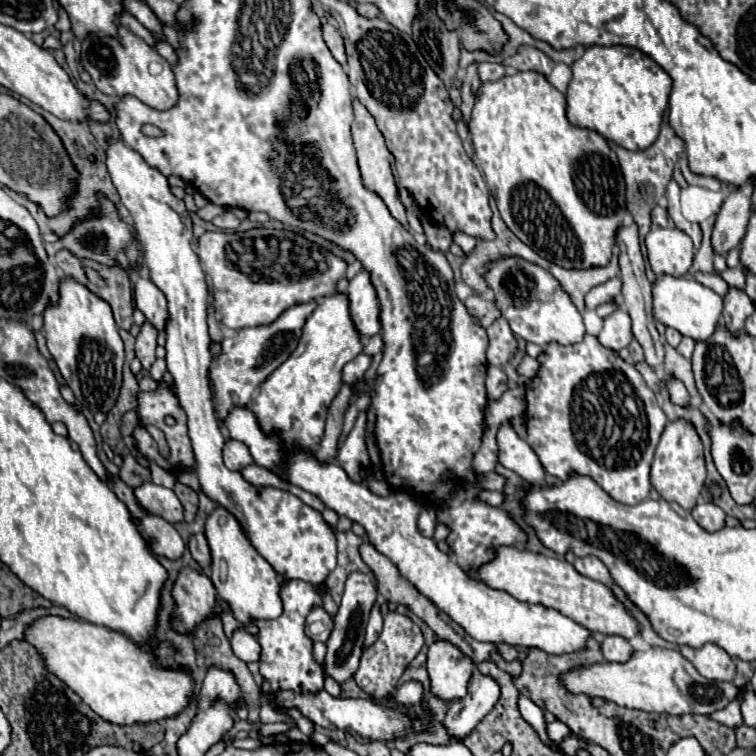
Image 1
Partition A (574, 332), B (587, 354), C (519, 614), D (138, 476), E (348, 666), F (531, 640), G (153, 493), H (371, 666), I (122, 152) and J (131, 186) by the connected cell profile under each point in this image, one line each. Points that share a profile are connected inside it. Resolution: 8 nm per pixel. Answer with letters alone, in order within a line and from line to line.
A
B
C F
D
E
G
H
I J

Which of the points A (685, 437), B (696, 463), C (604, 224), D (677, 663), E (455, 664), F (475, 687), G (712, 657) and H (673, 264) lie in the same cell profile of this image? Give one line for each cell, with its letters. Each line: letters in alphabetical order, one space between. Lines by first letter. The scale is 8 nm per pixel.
A B
C
D
E
F
G
H

